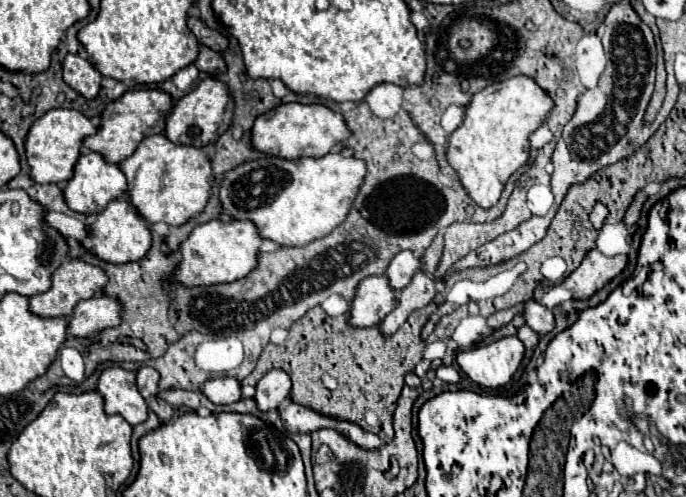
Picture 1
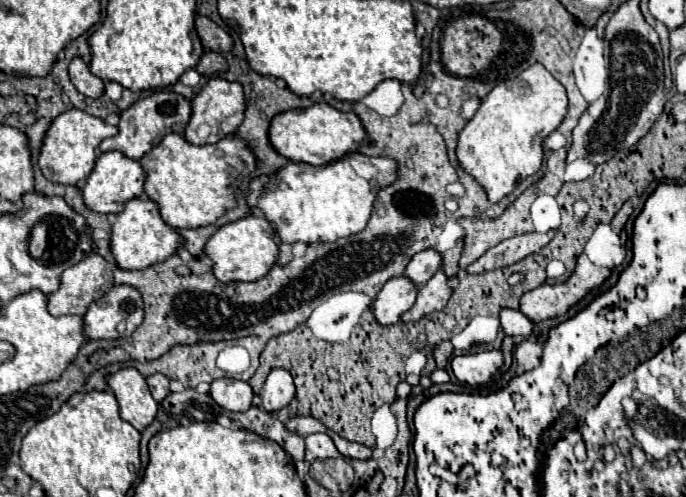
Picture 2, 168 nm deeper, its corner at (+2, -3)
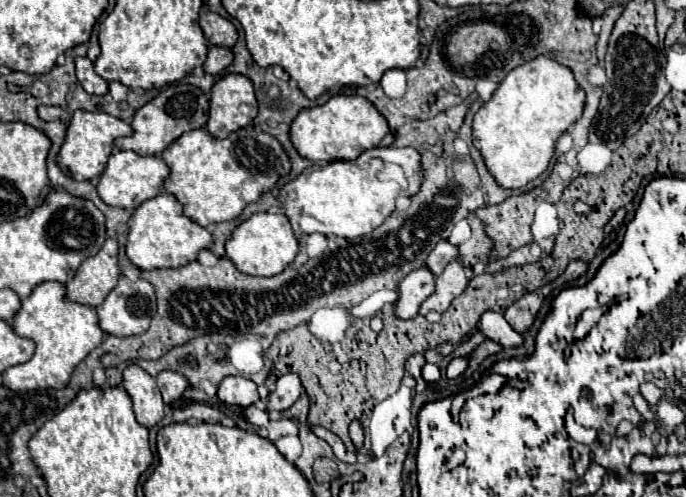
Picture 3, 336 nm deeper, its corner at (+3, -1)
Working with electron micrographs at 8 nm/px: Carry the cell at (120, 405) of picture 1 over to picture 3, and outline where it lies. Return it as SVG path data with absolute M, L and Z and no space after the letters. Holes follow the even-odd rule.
M135 363L129 365L123 371L123 387L133 399L135 417L141 425L153 427L163 419L165 405L163 405L163 399L161 399L155 379L147 371L143 371Z

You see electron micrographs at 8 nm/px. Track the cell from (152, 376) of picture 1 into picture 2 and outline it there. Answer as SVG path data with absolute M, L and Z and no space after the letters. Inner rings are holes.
M160 373L146 377L146 383L148 383L148 387L150 387L152 397L154 397L158 403L162 403L162 399L170 393L170 391L168 391L168 379L166 379L164 375L160 375Z

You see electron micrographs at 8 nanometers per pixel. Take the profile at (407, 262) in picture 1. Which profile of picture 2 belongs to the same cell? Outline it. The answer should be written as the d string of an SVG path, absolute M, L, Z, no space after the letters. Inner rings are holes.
M434 249L420 251L410 259L408 267L404 269L404 277L410 279L416 287L420 287L440 269L440 261L442 261L442 257L438 251L434 251Z

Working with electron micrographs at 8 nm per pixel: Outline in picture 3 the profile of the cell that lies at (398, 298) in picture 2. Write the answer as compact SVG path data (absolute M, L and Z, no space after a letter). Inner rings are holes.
M427 267L409 273L399 285L399 301L395 303L397 317L401 319L417 317L421 303L429 295L433 295L433 291L435 291L435 275Z

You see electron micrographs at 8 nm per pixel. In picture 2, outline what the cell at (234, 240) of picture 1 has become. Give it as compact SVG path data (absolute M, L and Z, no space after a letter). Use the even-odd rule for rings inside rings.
M246 215L238 221L226 223L220 227L206 243L204 253L212 261L212 273L222 283L232 281L258 281L262 279L274 265L278 255L278 241L274 235L272 225L266 221L264 215L254 217Z

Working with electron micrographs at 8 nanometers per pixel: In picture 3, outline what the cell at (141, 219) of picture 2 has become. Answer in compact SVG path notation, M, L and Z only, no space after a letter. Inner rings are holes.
M159 193L157 197L141 203L133 217L129 219L129 233L127 233L127 257L139 269L175 269L183 267L197 259L199 251L209 249L213 243L211 231L201 227L199 223L191 221L183 213L183 205L177 197L169 193Z

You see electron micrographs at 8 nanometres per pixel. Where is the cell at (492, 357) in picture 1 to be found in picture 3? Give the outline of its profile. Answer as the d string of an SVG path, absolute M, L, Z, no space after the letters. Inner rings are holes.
M457 357L457 359L453 359L453 361L449 363L445 375L447 375L447 379L455 379L455 377L459 377L465 369L467 369L467 357Z

